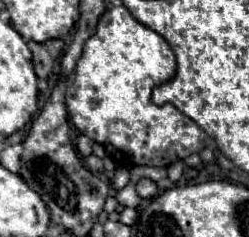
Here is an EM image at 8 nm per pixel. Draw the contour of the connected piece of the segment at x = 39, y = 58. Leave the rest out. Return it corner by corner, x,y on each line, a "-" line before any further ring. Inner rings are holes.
47,40
47,42
29,42
29,48
33,52
33,64
35,64
35,72
41,80
47,80
53,64
55,64
55,52
63,52
63,40

